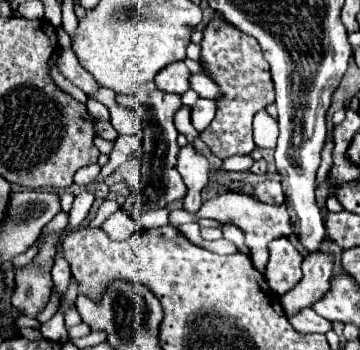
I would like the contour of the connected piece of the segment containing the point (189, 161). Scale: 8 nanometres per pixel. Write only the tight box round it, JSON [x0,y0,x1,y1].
[178,143,210,211]

